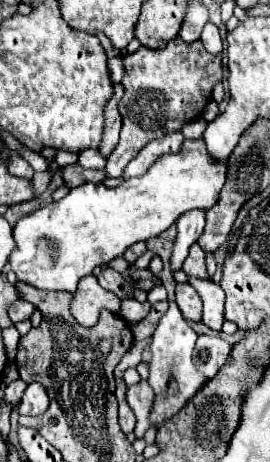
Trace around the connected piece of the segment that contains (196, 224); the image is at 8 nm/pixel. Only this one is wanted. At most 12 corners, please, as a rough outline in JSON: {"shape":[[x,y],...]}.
{"shape":[[188,211],[176,221],[172,273],[182,269],[190,245],[204,231],[206,211]]}

